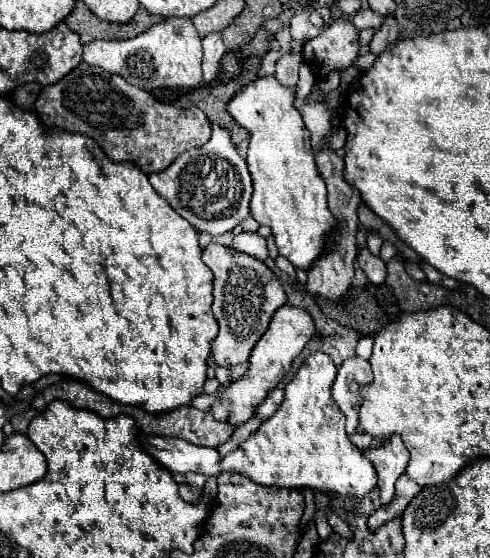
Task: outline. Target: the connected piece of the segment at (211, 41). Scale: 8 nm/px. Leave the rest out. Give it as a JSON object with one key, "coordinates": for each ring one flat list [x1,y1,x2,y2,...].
{"coordinates":[[210,33,202,39,202,47,204,47,204,59,202,59,202,69,204,69,204,81,212,81,218,73,218,65,220,59,226,53,226,45,222,43,222,35,220,33]]}

